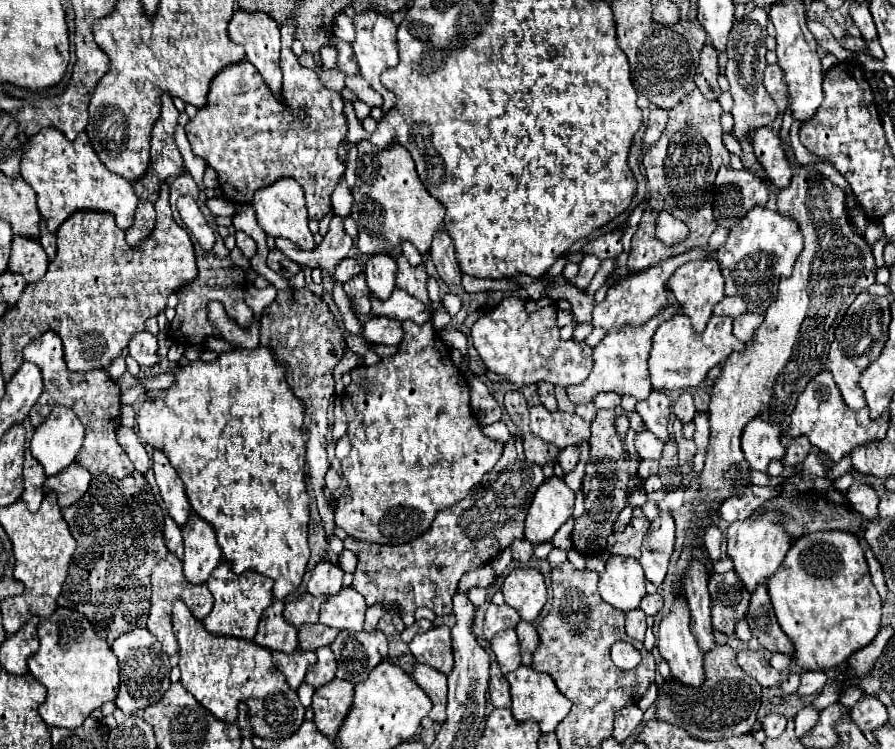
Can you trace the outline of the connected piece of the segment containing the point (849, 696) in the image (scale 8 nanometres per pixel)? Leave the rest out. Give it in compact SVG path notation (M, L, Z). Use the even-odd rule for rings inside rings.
M853 685L853 687L849 687L849 689L845 689L843 691L843 695L841 695L841 699L839 699L839 703L841 705L845 705L847 709L851 709L857 701L859 701L859 697L863 695L863 689L859 689L859 685Z

